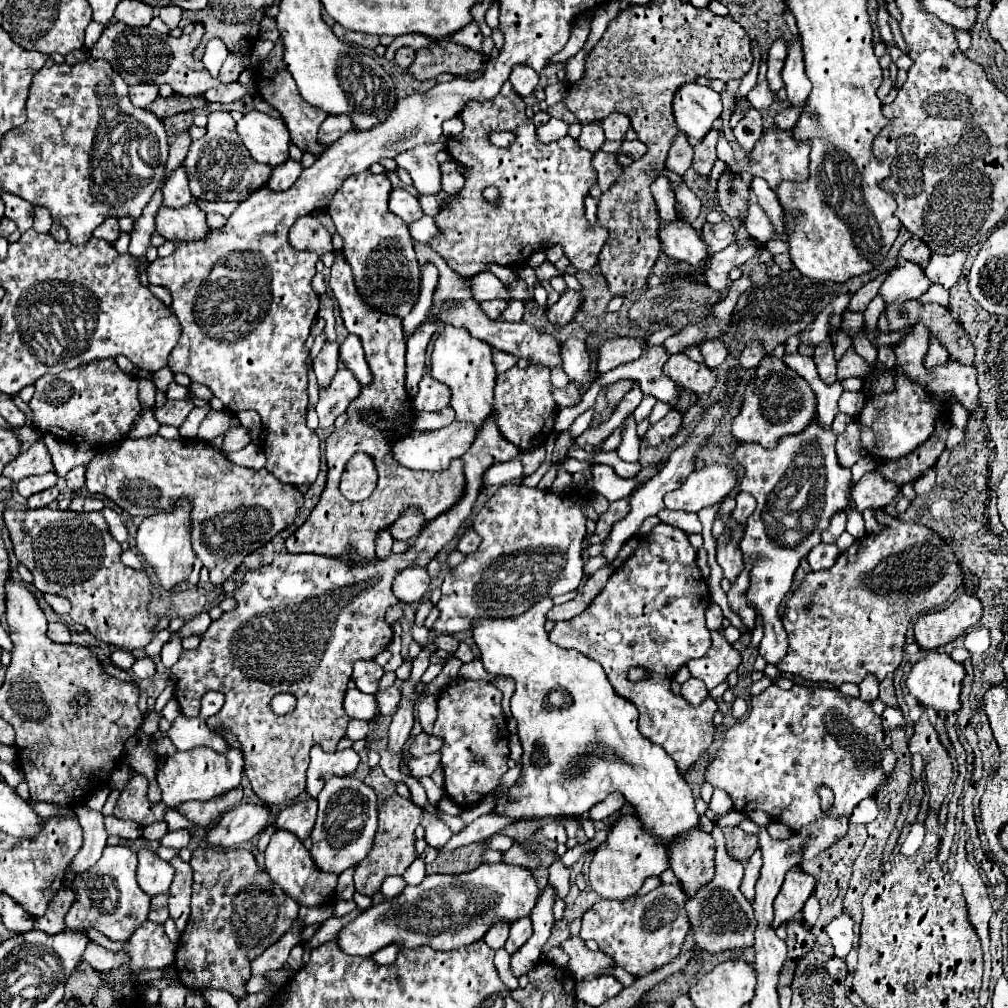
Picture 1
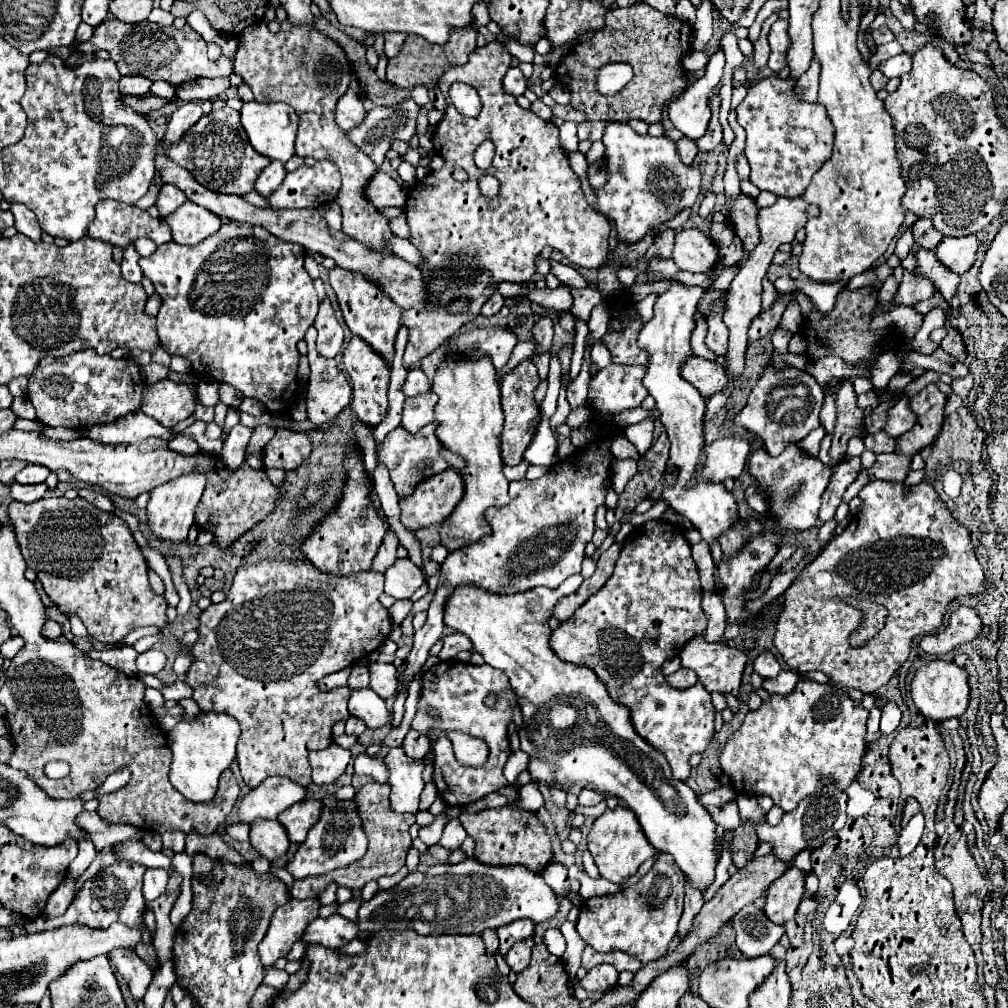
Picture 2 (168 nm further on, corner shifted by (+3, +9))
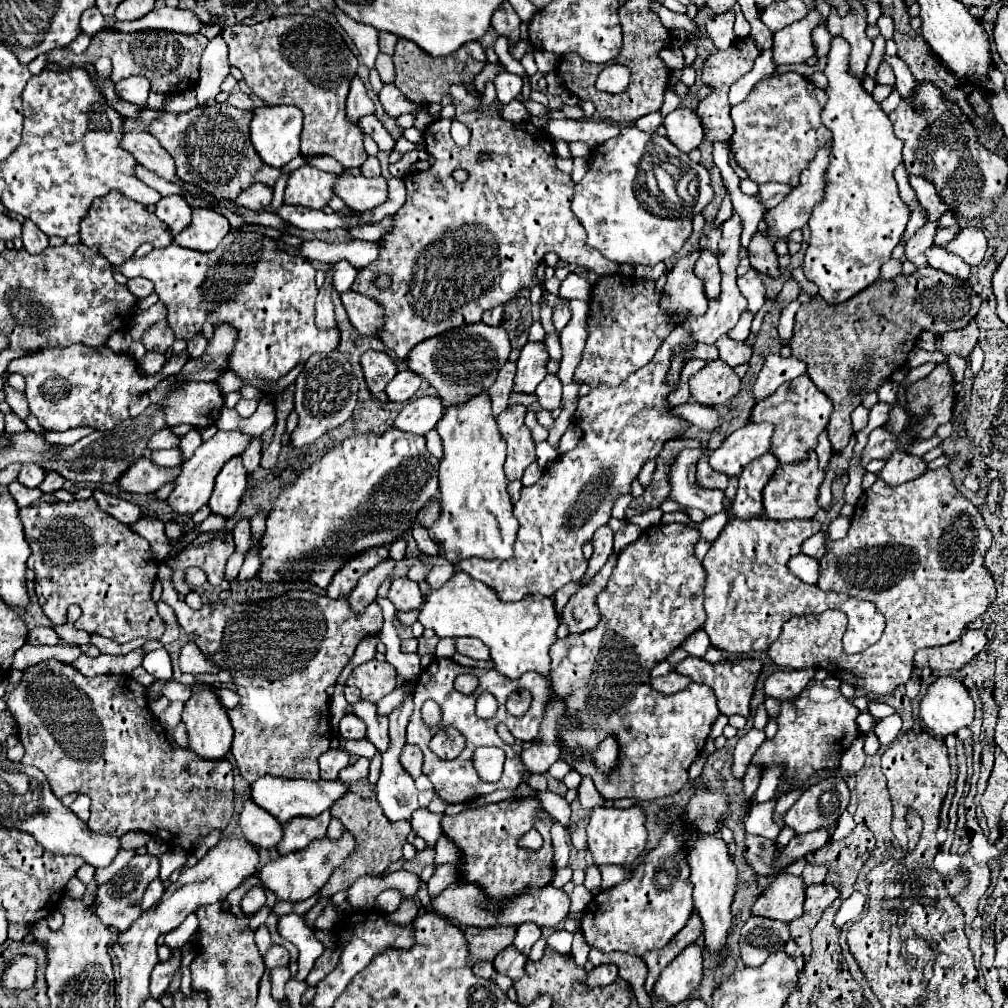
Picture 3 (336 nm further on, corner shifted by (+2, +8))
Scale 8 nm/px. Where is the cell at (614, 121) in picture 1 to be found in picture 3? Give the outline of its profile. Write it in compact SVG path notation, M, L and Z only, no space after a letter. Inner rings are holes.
M622 126L616 138L610 138L592 152L592 164L586 176L576 184L572 212L578 216L588 234L588 244L600 250L608 260L618 264L654 266L674 256L692 232L692 218L700 214L712 200L708 170L696 164L674 146L666 136L642 132L636 126ZM654 166L676 166L678 170L654 170Z

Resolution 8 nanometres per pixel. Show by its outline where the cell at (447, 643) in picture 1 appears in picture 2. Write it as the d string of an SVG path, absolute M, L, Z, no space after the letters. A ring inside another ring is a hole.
M451 633L443 637L443 649L439 651L439 659L453 659L461 651L471 651L473 643L463 633Z

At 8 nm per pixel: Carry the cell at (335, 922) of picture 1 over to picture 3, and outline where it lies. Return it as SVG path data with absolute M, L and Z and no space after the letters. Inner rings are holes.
M284 966L284 968L274 968L274 970L270 972L270 976L272 976L272 998L274 998L274 1000L284 1000L284 984L286 984L286 980L290 978L288 966Z

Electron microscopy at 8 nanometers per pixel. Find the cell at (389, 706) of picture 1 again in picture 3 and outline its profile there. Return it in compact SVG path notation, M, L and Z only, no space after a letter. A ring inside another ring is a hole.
M370 660L356 666L348 676L346 684L358 686L362 690L364 700L378 702L396 688L396 670L388 662Z

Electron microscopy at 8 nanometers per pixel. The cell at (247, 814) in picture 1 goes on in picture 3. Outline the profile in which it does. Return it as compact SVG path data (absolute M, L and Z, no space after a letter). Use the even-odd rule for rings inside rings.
M266 774L262 778L258 778L252 784L252 802L256 802L256 806L262 806L266 812L270 812L280 824L288 822L294 816L318 816L320 812L328 810L338 798L342 798L348 792L348 788L340 782L328 782L328 780L318 780L318 782L310 782L310 780L292 780L292 778L274 778L272 774Z

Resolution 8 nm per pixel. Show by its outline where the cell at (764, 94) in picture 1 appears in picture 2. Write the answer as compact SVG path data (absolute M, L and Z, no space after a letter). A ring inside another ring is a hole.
M771 15L771 17L763 23L757 41L753 41L753 59L755 59L755 65L757 65L757 67L765 67L765 65L767 65L767 57L769 57L767 35L769 35L769 27L771 27L777 19L779 19L777 15Z

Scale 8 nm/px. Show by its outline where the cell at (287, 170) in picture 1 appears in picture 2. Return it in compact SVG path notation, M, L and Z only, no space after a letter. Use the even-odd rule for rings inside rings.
M271 161L263 173L259 175L259 179L255 181L255 191L261 195L261 197L269 197L283 181L283 177L287 175L285 167L281 161Z

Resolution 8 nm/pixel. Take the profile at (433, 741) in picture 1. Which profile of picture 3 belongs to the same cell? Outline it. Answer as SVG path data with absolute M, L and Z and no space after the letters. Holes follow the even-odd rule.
M406 744L400 754L400 762L408 770L408 774L412 774L412 778L418 778L422 774L422 762L424 762L424 756L420 754L420 746Z

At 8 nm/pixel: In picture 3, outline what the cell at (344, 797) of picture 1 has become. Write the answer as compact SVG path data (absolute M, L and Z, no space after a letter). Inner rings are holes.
M342 830L342 836L338 840L330 840L328 836L318 838L306 850L278 856L274 862L268 862L260 874L262 884L270 888L278 900L292 900L292 902L306 900L314 896L332 876L332 870L336 870L336 866L342 866L354 852L356 852L356 838L352 838L348 830Z

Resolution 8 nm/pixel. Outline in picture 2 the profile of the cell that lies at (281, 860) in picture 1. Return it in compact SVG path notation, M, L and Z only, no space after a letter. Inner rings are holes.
M255 819L253 823L249 823L249 827L251 827L249 829L249 841L259 855L273 861L273 859L287 853L289 839L287 839L283 825L277 819L275 821Z

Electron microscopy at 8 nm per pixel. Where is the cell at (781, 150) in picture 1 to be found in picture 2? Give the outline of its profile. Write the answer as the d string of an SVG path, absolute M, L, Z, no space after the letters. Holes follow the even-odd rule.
M765 77L749 87L747 99L737 107L737 123L747 133L745 157L751 165L751 183L779 197L799 197L815 171L831 157L833 125L821 103L809 103L795 93L797 79Z

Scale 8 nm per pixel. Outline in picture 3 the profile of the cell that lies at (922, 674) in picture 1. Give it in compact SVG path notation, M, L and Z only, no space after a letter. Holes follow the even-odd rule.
M952 676L936 678L920 700L920 726L932 736L956 734L974 718L974 700L970 690Z

